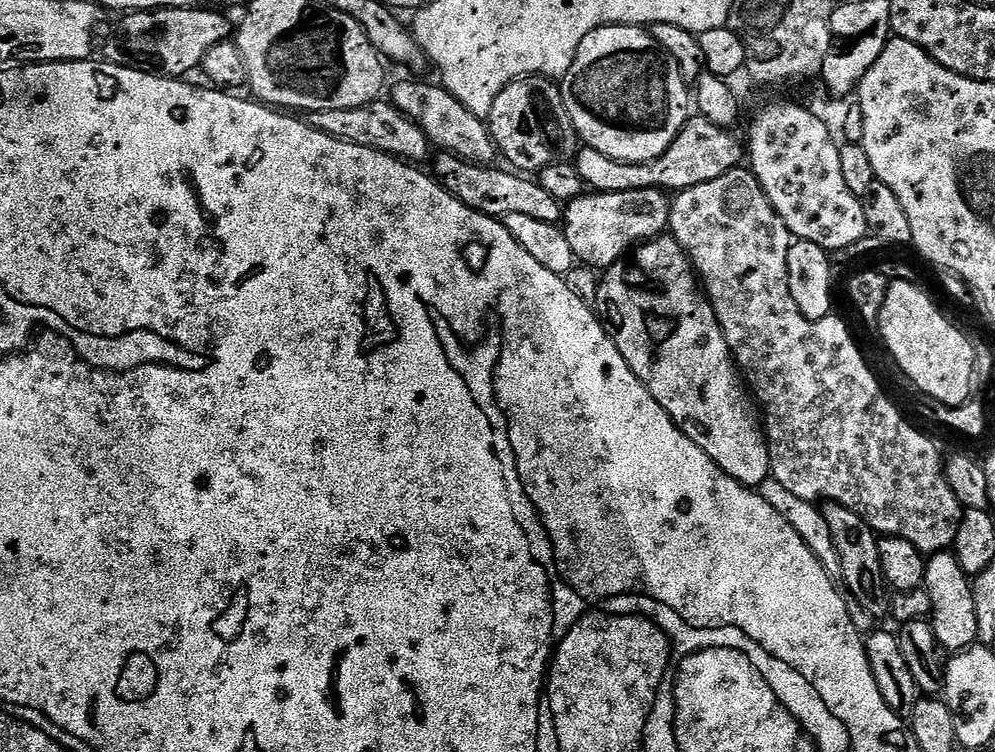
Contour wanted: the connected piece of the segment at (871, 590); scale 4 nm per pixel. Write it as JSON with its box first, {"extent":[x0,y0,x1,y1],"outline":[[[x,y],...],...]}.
{"extent":[822,503,892,621],"outline":[[[825,503],[822,511],[826,526],[830,526],[830,535],[834,537],[834,546],[842,558],[842,578],[848,587],[847,595],[862,602],[862,610],[866,610],[866,614],[870,614],[873,621],[887,621],[892,610],[892,596],[884,581],[882,558],[878,554],[881,537],[865,522],[863,516],[846,506]]]}

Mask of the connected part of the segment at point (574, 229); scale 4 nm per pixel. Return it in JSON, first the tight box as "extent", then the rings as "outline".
{"extent":[562,188,671,270],"outline":[[[659,188],[626,191],[623,194],[588,192],[569,201],[562,214],[562,227],[579,263],[607,270],[635,246],[663,235],[671,225],[671,197]]]}

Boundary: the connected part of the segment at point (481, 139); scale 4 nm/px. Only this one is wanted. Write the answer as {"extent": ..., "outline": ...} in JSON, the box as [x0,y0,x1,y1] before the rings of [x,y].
{"extent":[390,78,498,165],"outline":[[[420,78],[412,79],[416,80],[402,81],[393,90],[392,96],[390,92],[390,100],[399,112],[406,114],[406,118],[413,120],[424,131],[429,145],[458,154],[464,160],[472,160],[476,164],[491,165],[495,161],[492,159],[497,159],[498,149],[492,141],[487,123],[470,114],[470,110],[466,110],[466,106],[462,106],[462,102],[439,83],[423,84]]]}

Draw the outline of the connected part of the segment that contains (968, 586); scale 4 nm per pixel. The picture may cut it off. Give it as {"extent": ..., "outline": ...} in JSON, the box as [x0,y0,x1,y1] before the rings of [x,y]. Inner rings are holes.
{"extent":[924,551,979,654],"outline":[[[951,551],[933,552],[924,565],[924,586],[932,599],[930,623],[937,642],[955,654],[965,652],[979,641],[978,613],[974,610],[972,580],[962,570],[958,558]]]}

